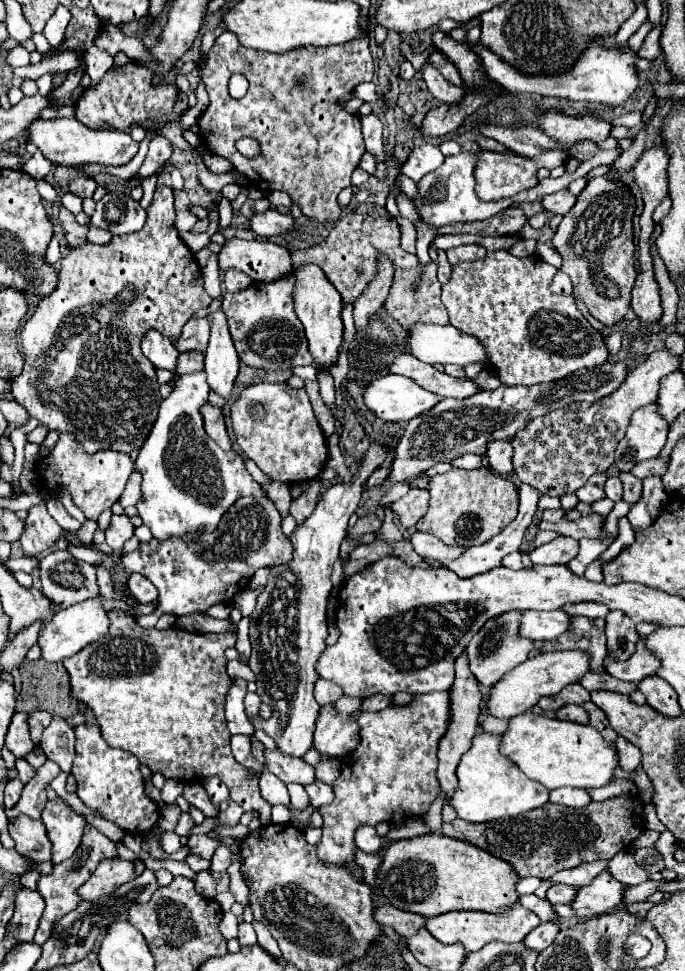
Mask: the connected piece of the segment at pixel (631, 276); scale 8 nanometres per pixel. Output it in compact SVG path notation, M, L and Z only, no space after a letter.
M598 176L588 180L574 208L562 218L552 246L562 256L560 270L566 272L588 312L604 326L614 326L630 308L630 292L638 276L636 252L632 242L632 216L636 200L622 182Z

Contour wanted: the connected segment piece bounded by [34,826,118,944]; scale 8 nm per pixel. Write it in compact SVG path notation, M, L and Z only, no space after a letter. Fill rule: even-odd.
M86 826L86 828L84 828L82 842L80 842L76 854L74 854L72 858L68 858L66 862L56 864L52 876L44 876L44 878L38 880L38 892L42 894L42 898L44 898L44 902L46 902L46 908L44 908L44 914L42 914L42 918L40 918L40 926L38 926L36 936L34 936L34 942L36 942L36 944L44 944L44 942L48 940L48 934L52 934L52 926L54 926L64 914L68 914L68 910L72 910L72 908L76 908L76 906L80 904L80 898L76 898L76 888L82 886L82 884L90 878L92 870L94 870L102 860L106 860L106 858L116 858L116 856L118 856L116 844L114 844L108 836L104 836L104 834L102 834L100 830L96 830L94 826Z

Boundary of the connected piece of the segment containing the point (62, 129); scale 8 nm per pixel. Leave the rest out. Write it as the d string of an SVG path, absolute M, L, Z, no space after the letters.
M36 120L28 128L28 142L34 142L44 156L54 164L76 166L76 164L102 164L102 166L122 166L134 158L138 152L138 142L126 132L108 132L108 130L90 130L72 120Z

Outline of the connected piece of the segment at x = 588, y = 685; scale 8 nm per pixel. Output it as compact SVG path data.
M588 672L584 674L580 680L578 680L580 686L584 686L588 692L594 692L594 690L610 690L610 692L618 692L618 694L628 694L632 690L636 690L638 686L632 686L630 682L616 682L616 678L612 678L610 674L594 674L594 672Z

